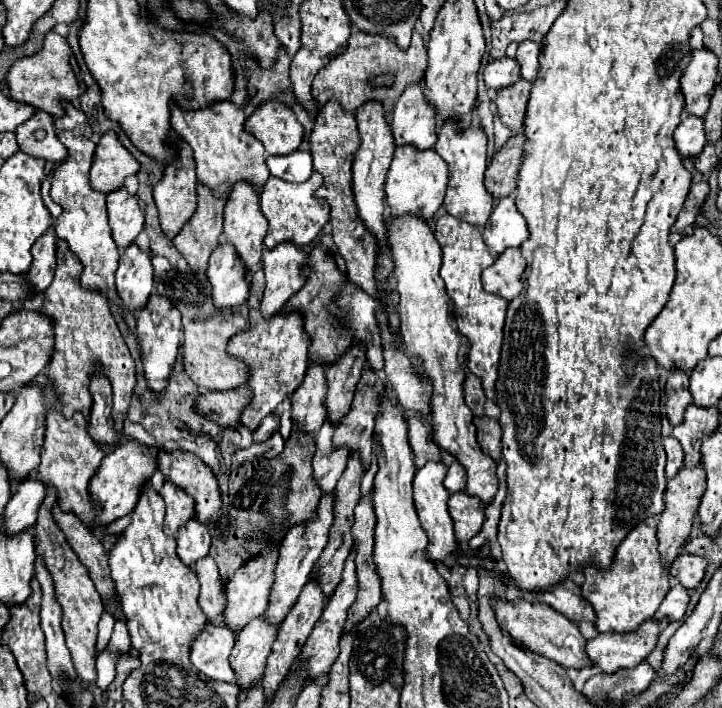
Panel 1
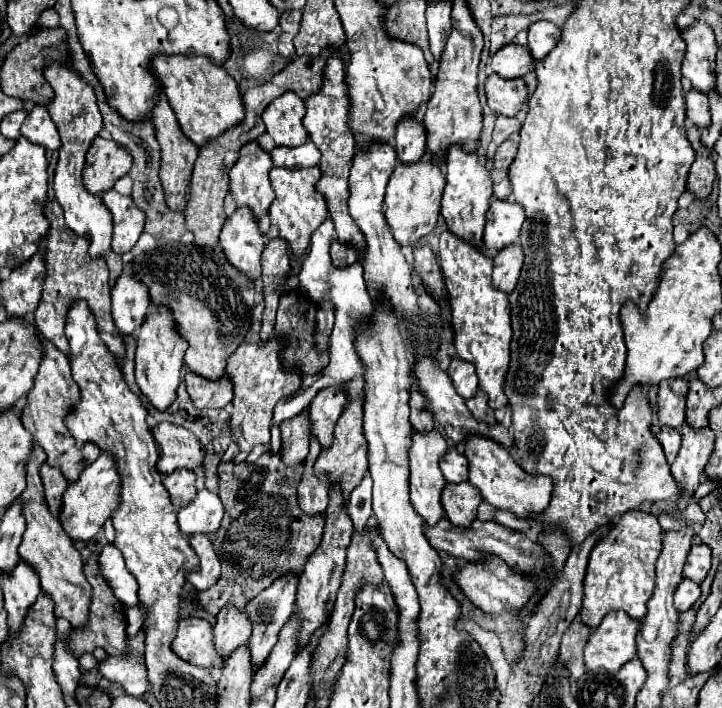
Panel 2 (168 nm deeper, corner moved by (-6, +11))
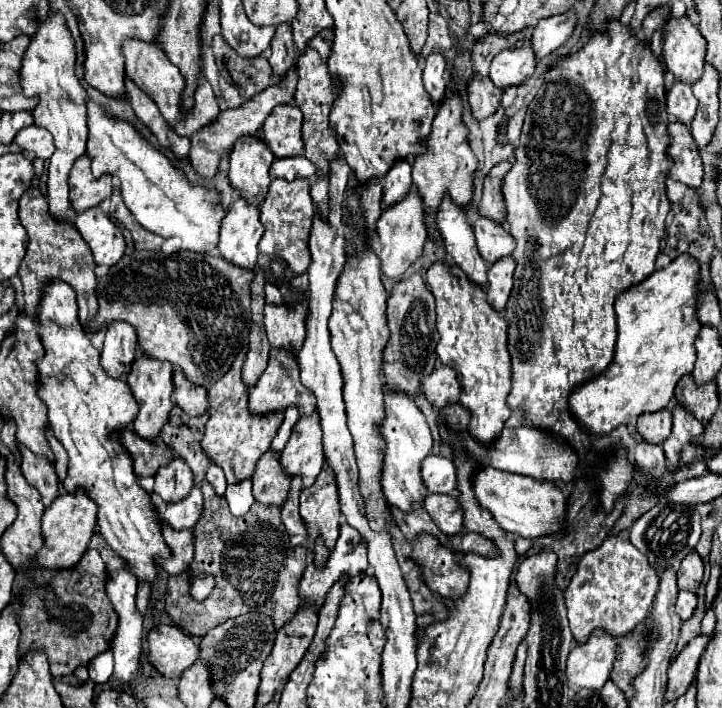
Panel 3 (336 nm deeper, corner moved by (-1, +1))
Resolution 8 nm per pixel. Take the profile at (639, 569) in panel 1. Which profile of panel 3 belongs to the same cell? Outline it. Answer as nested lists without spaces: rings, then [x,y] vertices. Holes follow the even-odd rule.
[[[621,531],[615,537],[607,537],[599,549],[589,551],[581,557],[577,565],[577,573],[573,575],[569,587],[565,589],[567,619],[569,619],[569,627],[571,627],[575,641],[585,643],[591,631],[595,629],[603,629],[605,633],[611,633],[611,637],[623,637],[631,633],[649,615],[649,609],[657,593],[657,585],[659,585],[659,579],[657,579],[655,569],[651,569],[651,565],[647,563],[647,557],[631,545],[627,531]]]

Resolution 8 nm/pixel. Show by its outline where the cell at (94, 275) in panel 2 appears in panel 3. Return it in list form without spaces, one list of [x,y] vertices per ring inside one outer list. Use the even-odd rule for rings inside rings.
[[[29,187],[21,199],[19,199],[19,219],[21,225],[27,229],[29,235],[29,245],[27,253],[23,257],[23,263],[19,267],[19,277],[23,283],[23,293],[25,293],[25,311],[27,315],[37,323],[37,305],[41,301],[43,287],[49,277],[67,281],[75,293],[77,293],[77,303],[79,303],[79,313],[81,313],[81,323],[87,323],[89,319],[95,317],[97,313],[97,297],[95,297],[95,261],[91,255],[89,245],[81,239],[79,231],[71,221],[61,221],[55,219],[49,213],[48,202],[43,193],[37,187]]]

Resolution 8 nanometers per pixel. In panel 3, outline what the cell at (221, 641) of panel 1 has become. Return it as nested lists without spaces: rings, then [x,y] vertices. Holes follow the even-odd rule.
[[[157,625],[147,635],[149,663],[163,675],[179,677],[191,663],[195,663],[199,647],[181,629],[171,625]]]

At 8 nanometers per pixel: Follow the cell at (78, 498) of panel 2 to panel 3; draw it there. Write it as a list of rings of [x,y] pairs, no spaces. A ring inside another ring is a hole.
[[[77,491],[77,495],[59,495],[43,513],[41,517],[41,531],[43,531],[43,547],[33,559],[33,567],[37,569],[71,569],[77,567],[79,559],[83,557],[93,531],[97,525],[97,505],[87,493]]]

